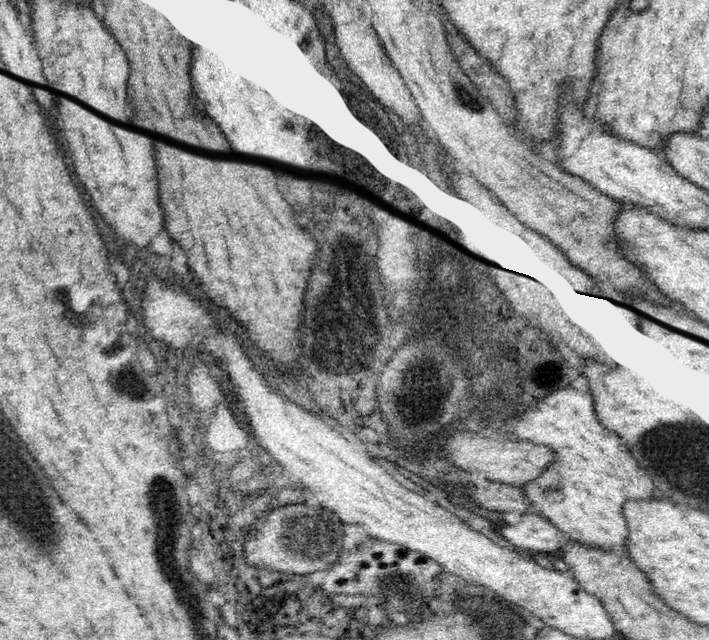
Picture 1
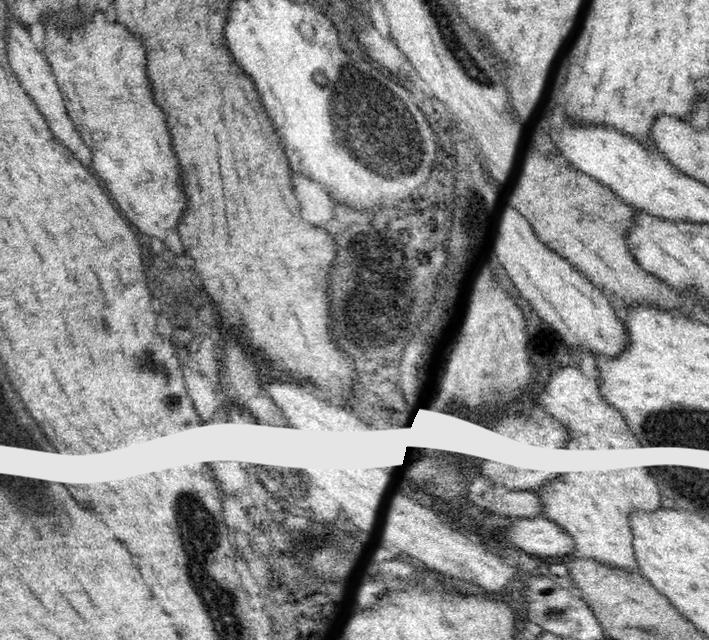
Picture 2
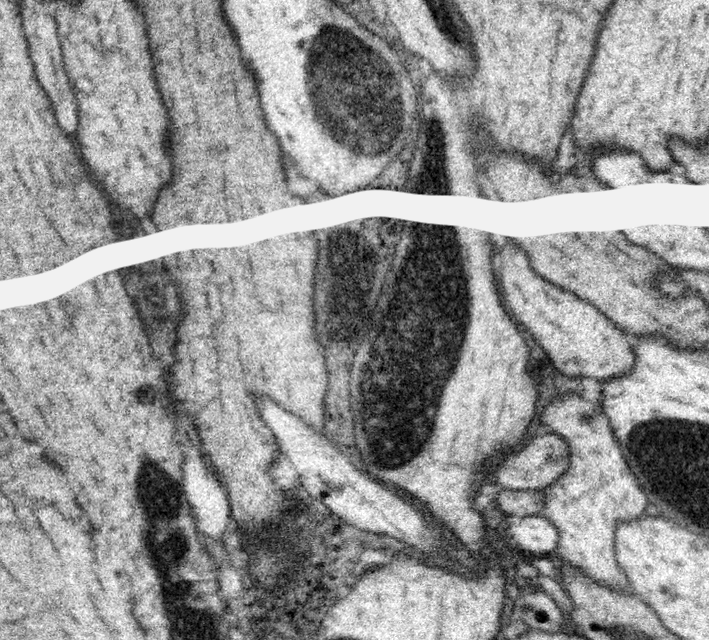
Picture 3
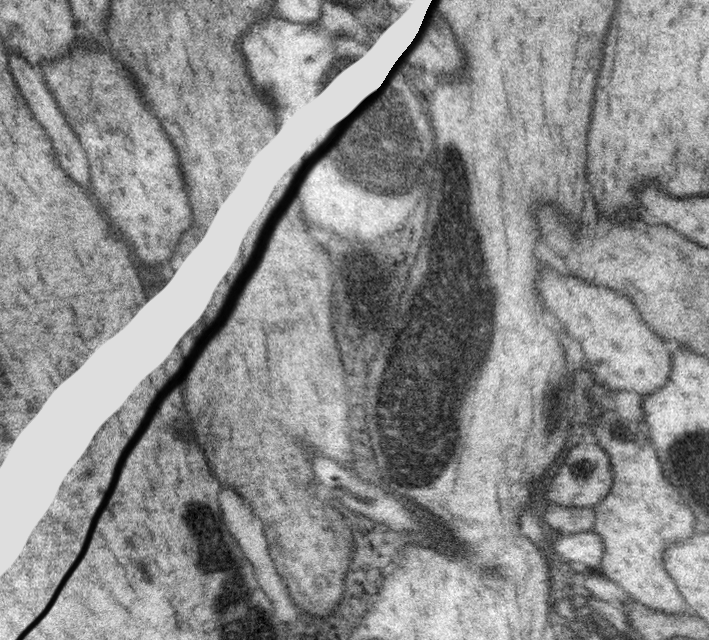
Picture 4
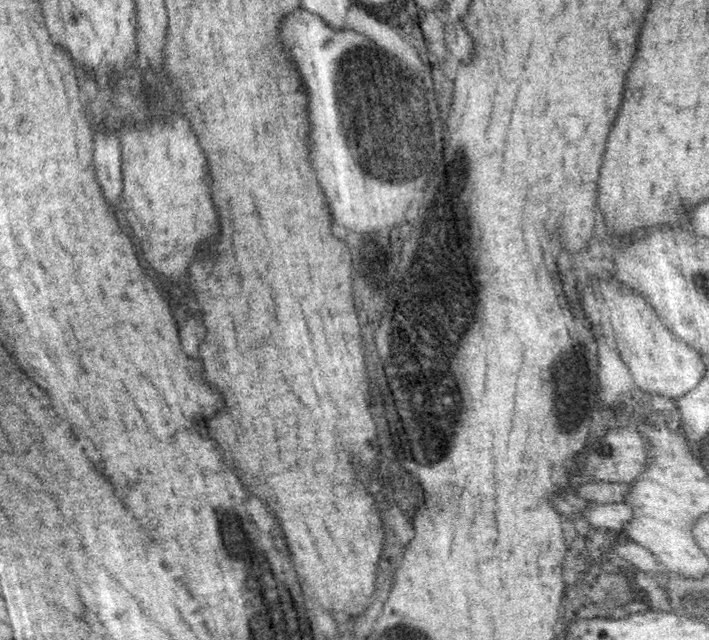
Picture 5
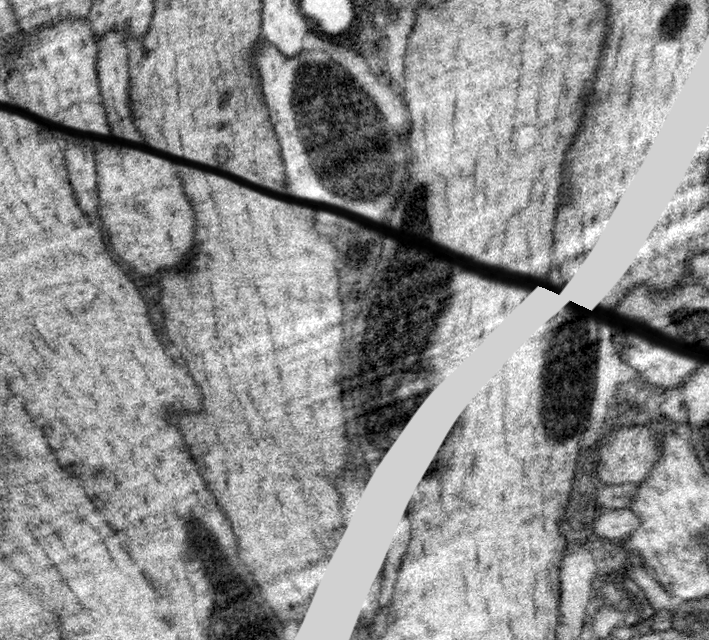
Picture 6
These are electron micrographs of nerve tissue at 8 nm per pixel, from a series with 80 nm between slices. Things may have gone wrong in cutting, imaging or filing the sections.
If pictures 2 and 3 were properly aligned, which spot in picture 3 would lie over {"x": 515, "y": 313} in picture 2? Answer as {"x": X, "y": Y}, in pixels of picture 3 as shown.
{"x": 510, "y": 344}

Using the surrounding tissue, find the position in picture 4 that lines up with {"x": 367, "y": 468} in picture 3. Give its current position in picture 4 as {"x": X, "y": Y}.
{"x": 394, "y": 482}

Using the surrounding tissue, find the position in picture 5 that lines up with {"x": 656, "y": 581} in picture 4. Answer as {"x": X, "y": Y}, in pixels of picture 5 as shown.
{"x": 670, "y": 540}

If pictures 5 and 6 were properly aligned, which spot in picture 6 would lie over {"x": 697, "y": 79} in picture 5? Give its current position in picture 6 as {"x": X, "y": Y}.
{"x": 655, "y": 84}

